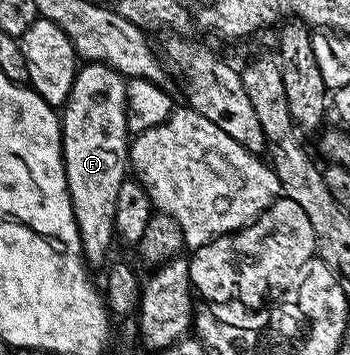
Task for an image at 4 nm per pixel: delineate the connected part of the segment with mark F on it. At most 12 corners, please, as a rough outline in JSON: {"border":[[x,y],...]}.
{"border":[[77,69],[60,145],[84,261],[116,238],[130,170],[124,75]]}

